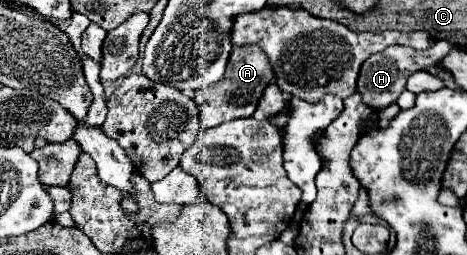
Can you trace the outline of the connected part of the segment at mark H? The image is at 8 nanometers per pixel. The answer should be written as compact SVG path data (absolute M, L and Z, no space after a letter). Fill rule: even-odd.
M435 42L427 50L413 50L413 48L407 48L407 46L391 46L383 52L379 52L379 54L373 54L361 66L359 80L357 80L357 92L363 96L363 100L371 108L381 110L381 108L389 106L391 102L395 102L399 98L399 94L405 90L405 82L411 74L415 74L423 68L429 68L429 66L437 66L437 62L443 56L447 56L449 50L451 50L449 42Z

